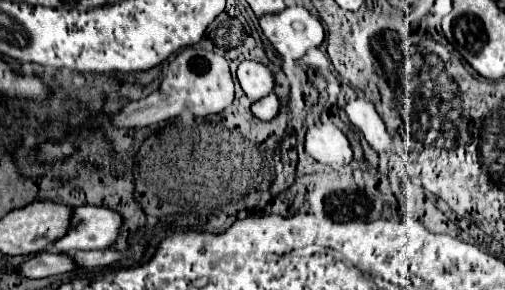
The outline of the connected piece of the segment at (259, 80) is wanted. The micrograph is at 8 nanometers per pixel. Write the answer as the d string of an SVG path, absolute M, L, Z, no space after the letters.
M243 61L237 69L237 79L251 101L261 99L275 89L273 73L259 61Z

